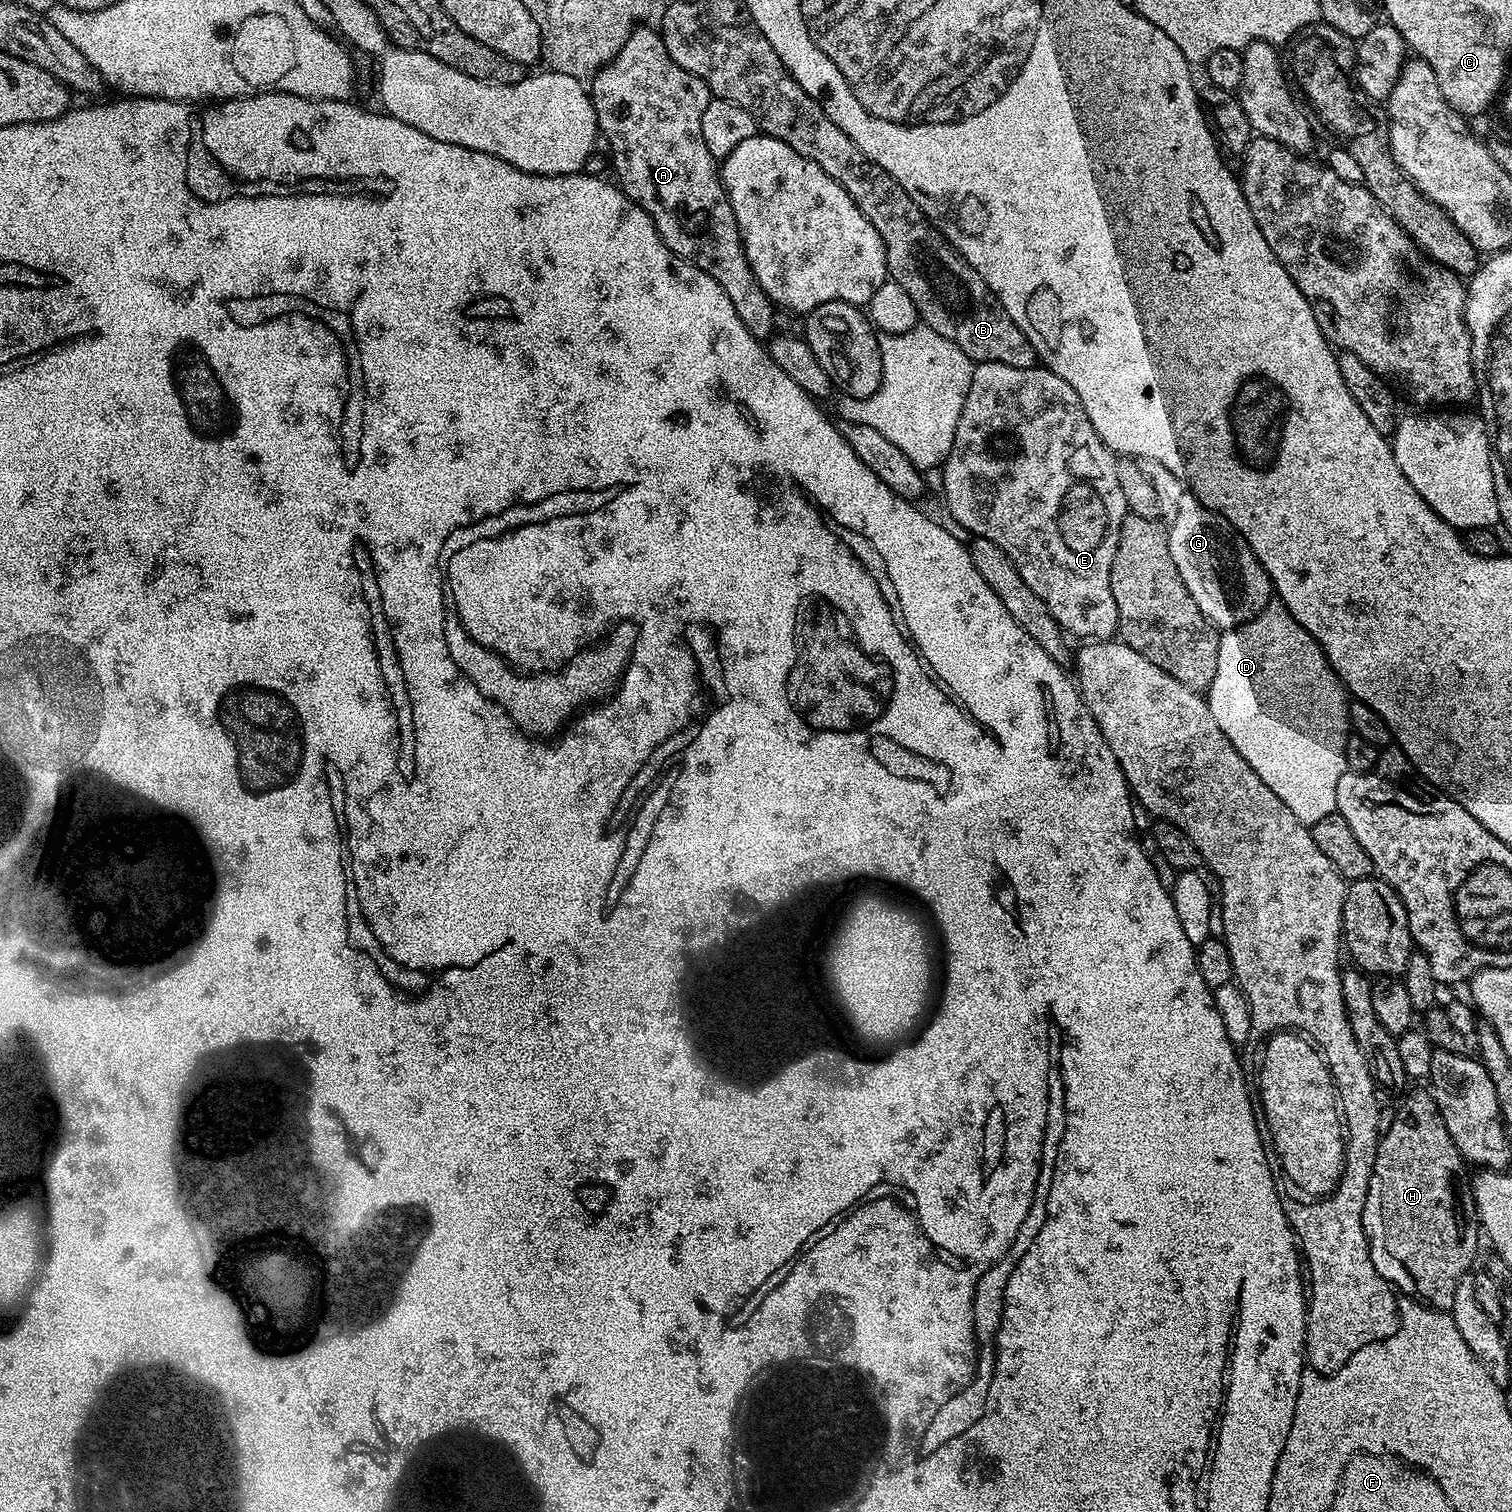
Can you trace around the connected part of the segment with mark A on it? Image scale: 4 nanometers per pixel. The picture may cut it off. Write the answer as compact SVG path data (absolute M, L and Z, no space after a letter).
M637 26L617 56L600 69L591 84L590 95L599 135L608 139L608 148L612 151L610 164L612 168L616 167L615 179L620 191L650 214L662 242L666 242L674 255L698 266L698 270L710 274L710 278L722 286L726 298L734 302L742 326L746 326L756 340L767 341L776 332L778 312L750 270L738 222L720 178L717 157L712 156L710 150L706 150L706 142L702 142L702 110L706 110L710 99L706 82L670 58L664 37L657 29Z

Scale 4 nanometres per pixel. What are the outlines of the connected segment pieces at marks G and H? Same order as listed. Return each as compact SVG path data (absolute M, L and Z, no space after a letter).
M1184 491L1178 501L1178 514L1167 525L1170 558L1190 590L1190 598L1198 602L1204 619L1216 630L1237 628L1252 620L1273 599L1274 589L1266 570L1224 516L1208 508L1191 492Z
M1424 1090L1424 1092L1412 1092L1408 1097L1404 1100L1404 1105L1399 1105L1396 1108L1396 1113L1394 1114L1394 1122L1390 1122L1390 1130L1386 1130L1383 1132L1380 1138L1380 1145L1376 1147L1376 1161L1374 1162L1374 1180L1378 1185L1378 1192L1380 1188L1380 1233L1377 1236L1373 1235L1370 1240L1370 1247L1372 1249L1372 1261L1374 1262L1374 1270L1378 1270L1378 1274L1382 1274L1382 1278L1387 1284L1391 1284L1393 1289L1397 1293L1403 1294L1405 1297L1411 1298L1421 1304L1424 1305L1425 1308L1435 1308L1437 1310L1450 1310L1454 1306L1454 1290L1458 1286L1458 1282L1462 1279L1463 1276L1469 1275L1470 1269L1468 1267L1471 1266L1472 1263L1476 1260L1476 1251L1480 1248L1480 1240L1482 1242L1482 1227L1480 1225L1479 1215L1476 1212L1475 1201L1472 1198L1472 1190L1471 1187L1466 1183L1466 1176L1464 1180L1464 1176L1460 1171L1466 1168L1466 1161L1463 1156L1460 1155L1460 1151L1454 1146L1454 1142L1450 1138L1450 1130L1446 1130L1446 1122L1442 1118L1442 1114L1438 1110L1438 1106L1436 1105L1436 1099L1432 1097L1431 1091Z

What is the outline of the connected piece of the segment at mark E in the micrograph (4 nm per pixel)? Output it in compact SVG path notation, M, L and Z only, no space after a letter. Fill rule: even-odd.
M977 363L973 367L970 390L966 394L966 402L962 406L962 418L958 418L958 430L954 430L954 446L948 456L952 459L952 464L942 465L942 478L944 479L944 500L948 503L949 514L966 531L972 532L973 537L981 536L1002 546L1002 550L1012 560L1018 574L1022 574L1022 582L1026 582L1026 586L1030 586L1030 590L1034 590L1034 594L1038 594L1038 598L1042 598L1042 602L1046 602L1050 614L1054 614L1054 618L1069 637L1081 636L1079 639L1084 642L1113 639L1117 635L1120 623L1118 622L1118 606L1114 602L1114 594L1110 590L1110 566L1114 562L1114 554L1118 550L1120 527L1124 517L1129 515L1129 510L1118 484L1115 469L1117 453L1111 452L1102 442L1102 438L1098 438L1098 430L1094 430L1094 426L1090 426L1090 418L1086 418L1086 410L1082 410L1082 402L1078 398L1078 394L1074 394L1074 386L1070 386L1070 382L1058 378L1058 374L1054 374L1043 366L1019 368L1003 364L1001 368L987 368L985 364ZM996 380L1004 380L1004 384L1000 384L1000 392L996 392ZM999 432L1005 432L1006 435L1016 439L1020 453L1013 460L999 460L988 449L988 443Z

